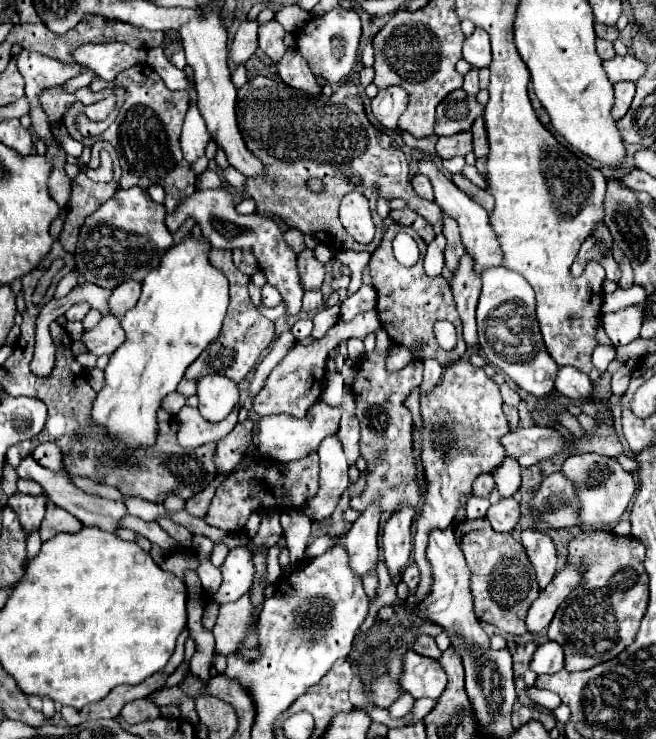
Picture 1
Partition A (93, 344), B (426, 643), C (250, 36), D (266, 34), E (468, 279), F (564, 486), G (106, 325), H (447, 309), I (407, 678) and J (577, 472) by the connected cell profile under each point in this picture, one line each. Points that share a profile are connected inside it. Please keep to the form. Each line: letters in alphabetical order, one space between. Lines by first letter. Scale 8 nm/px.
A G
B
C
D
E
F
H
I
J

